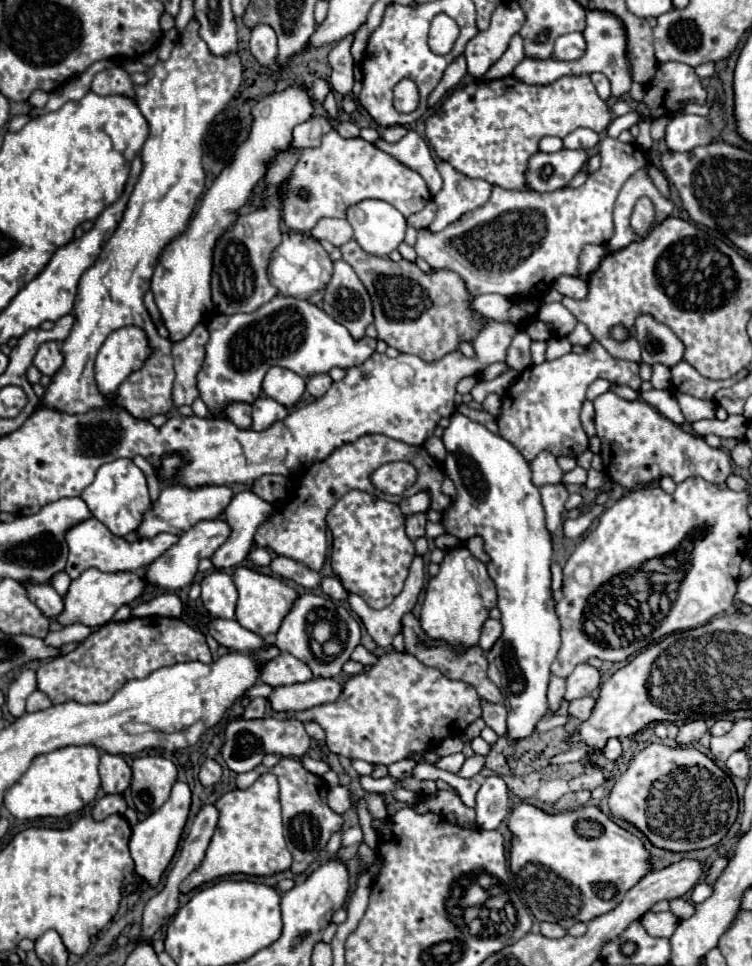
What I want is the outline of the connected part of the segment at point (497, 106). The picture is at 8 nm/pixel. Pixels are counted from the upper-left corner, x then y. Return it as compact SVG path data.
M507 76L499 80L473 80L465 88L459 88L451 96L447 96L441 102L439 110L427 118L427 140L431 142L435 154L441 160L449 162L457 172L469 178L487 180L493 186L525 190L527 164L529 158L539 152L539 140L543 136L565 138L577 128L591 128L595 132L603 132L609 122L611 112L595 92L589 76L565 76L549 86L531 86L515 80L515 76Z

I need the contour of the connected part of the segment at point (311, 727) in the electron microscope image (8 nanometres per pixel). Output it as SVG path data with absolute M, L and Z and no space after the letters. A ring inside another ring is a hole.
M309 722L309 724L305 724L305 730L307 730L307 734L311 736L311 740L315 740L315 742L319 744L319 748L325 746L325 732L323 732L323 728L321 728L319 724Z

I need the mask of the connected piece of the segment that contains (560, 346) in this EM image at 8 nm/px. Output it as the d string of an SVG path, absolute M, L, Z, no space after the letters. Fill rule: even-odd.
M551 336L547 340L547 360L555 360L555 358L561 358L565 354L571 352L571 342L567 338L557 338L557 336Z

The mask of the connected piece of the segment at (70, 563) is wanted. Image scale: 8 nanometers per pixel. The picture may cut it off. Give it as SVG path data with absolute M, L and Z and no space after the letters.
M89 518L89 520L73 526L67 532L69 560L67 560L65 572L71 578L77 578L87 568L99 568L103 572L121 572L121 570L135 572L137 568L147 568L149 564L153 564L163 552L167 552L173 544L177 544L177 540L179 540L179 536L175 536L175 534L157 534L151 540L143 538L143 540L127 542L127 540L119 538L119 536L113 536L99 520Z

